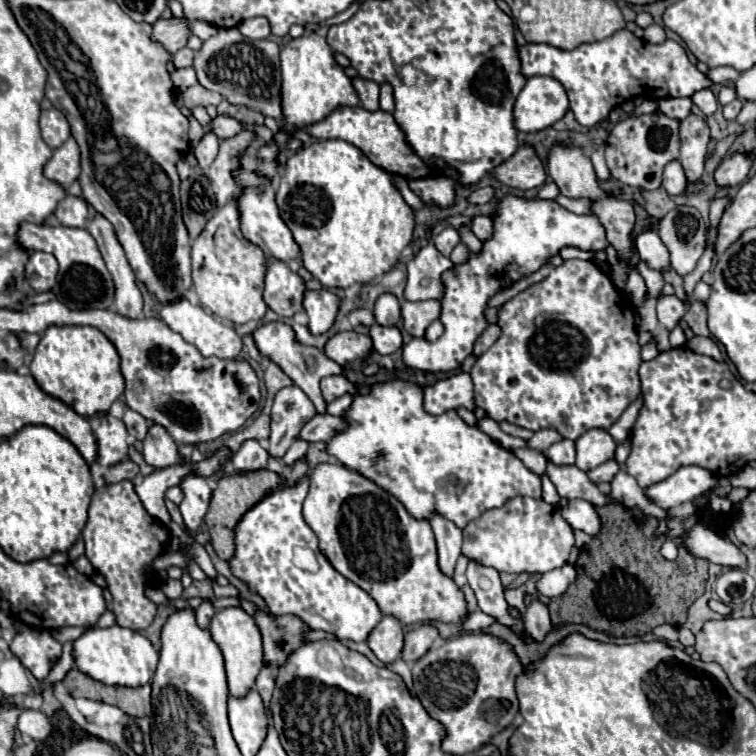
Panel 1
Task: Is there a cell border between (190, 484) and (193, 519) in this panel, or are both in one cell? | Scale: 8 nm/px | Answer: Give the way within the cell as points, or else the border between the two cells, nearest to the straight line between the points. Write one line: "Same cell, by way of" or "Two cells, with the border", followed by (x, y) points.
Same cell, by way of (191, 497)

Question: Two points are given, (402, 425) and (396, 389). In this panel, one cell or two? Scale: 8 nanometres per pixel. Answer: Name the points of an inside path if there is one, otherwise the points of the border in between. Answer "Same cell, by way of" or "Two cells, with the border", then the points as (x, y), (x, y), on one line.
Same cell, by way of (390, 412)

